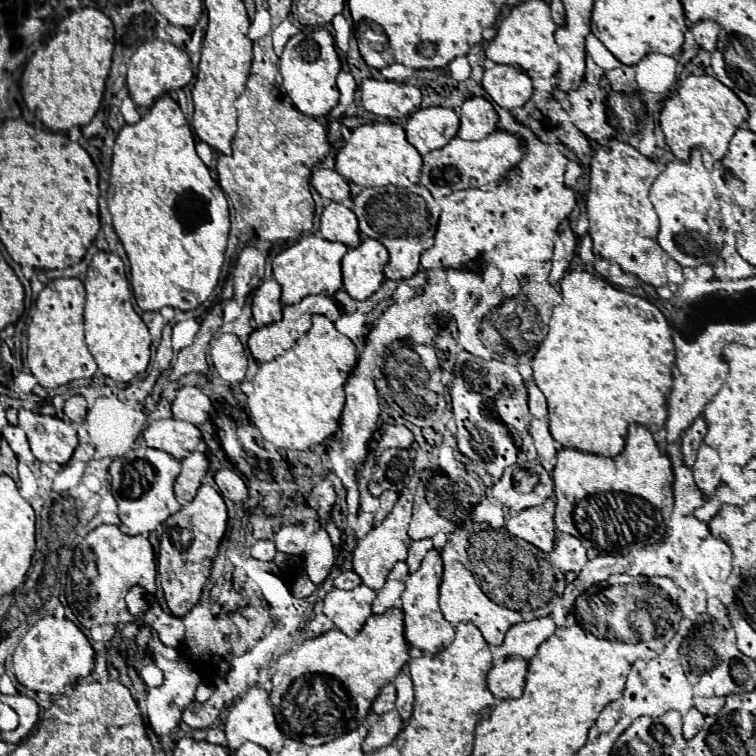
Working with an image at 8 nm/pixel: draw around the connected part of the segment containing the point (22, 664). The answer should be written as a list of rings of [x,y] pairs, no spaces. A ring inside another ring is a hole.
[[[44,615],[34,621],[18,639],[12,651],[12,665],[14,677],[20,685],[28,687],[30,691],[42,693],[60,693],[66,683],[76,683],[84,679],[92,669],[94,653],[84,637],[84,633],[66,619],[56,619],[52,615]]]

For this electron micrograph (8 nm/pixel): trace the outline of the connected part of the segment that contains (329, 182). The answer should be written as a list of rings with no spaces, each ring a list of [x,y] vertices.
[[[316,167],[310,175],[310,185],[326,201],[344,201],[348,197],[348,187],[334,169]]]

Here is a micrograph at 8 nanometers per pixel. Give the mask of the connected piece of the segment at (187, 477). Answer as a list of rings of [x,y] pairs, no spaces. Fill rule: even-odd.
[[[190,451],[182,461],[180,461],[180,473],[174,479],[174,485],[182,485],[186,499],[194,495],[194,489],[198,485],[198,479],[202,475],[202,467],[206,471],[206,457],[202,451]]]

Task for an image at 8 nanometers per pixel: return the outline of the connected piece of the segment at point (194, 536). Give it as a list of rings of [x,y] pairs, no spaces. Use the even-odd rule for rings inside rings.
[[[198,485],[194,499],[180,507],[174,515],[164,521],[158,535],[160,551],[156,559],[156,569],[162,579],[162,593],[170,615],[182,619],[198,601],[200,589],[206,585],[206,571],[210,555],[214,553],[214,543],[220,539],[226,525],[226,505],[222,495],[212,485]],[[178,533],[182,537],[178,537]],[[180,541],[180,543],[178,543]]]

